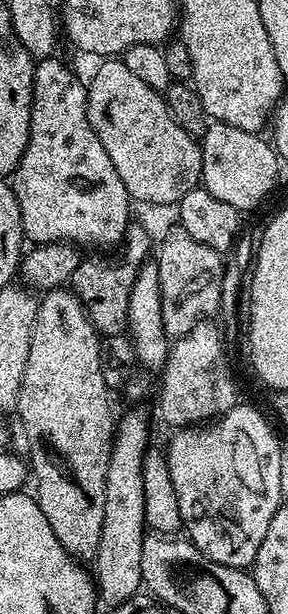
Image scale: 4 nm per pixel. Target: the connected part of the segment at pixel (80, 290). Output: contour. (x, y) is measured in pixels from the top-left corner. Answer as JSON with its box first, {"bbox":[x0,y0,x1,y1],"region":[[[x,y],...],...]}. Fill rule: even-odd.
{"bbox":[69,228,153,338],"region":[[[128,228],[126,236],[121,242],[123,248],[123,257],[119,257],[116,261],[98,261],[97,258],[91,257],[80,260],[77,271],[72,275],[69,285],[76,297],[83,302],[87,310],[87,318],[93,323],[93,327],[104,338],[112,337],[118,333],[123,333],[127,329],[127,320],[129,319],[129,295],[133,291],[133,283],[137,279],[137,271],[148,260],[150,251],[153,249],[153,241],[151,245],[151,237],[143,229]]]}

